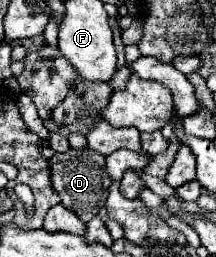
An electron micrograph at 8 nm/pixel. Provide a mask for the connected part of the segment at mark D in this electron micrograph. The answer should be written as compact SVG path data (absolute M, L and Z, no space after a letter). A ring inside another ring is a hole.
M71 148L65 154L55 154L51 158L51 178L53 178L55 192L59 192L61 204L71 212L75 212L83 222L89 222L91 218L95 218L99 208L105 206L107 192L111 186L111 178L105 168L105 156L89 148L83 148L83 150Z

